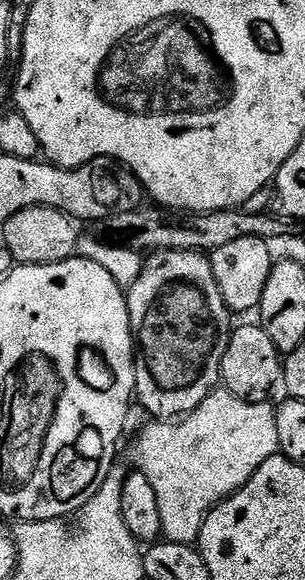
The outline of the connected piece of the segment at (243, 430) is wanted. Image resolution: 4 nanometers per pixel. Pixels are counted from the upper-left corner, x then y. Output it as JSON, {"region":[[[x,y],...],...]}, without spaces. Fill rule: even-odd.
{"region":[[[216,389],[212,391],[209,397],[205,397],[205,401],[201,401],[201,405],[196,411],[189,412],[188,415],[182,416],[178,421],[151,421],[151,424],[140,433],[139,440],[135,443],[134,466],[142,471],[145,477],[149,477],[153,489],[157,489],[157,501],[162,509],[163,535],[168,542],[189,545],[196,544],[199,540],[200,531],[204,527],[205,517],[211,511],[211,508],[234,491],[239,490],[240,487],[246,485],[249,477],[253,477],[253,473],[257,473],[257,469],[261,465],[265,465],[265,461],[269,461],[269,457],[280,454],[279,442],[277,441],[275,407],[269,404],[270,402],[267,401],[262,403],[246,403],[243,399],[236,397],[231,391]]]}

